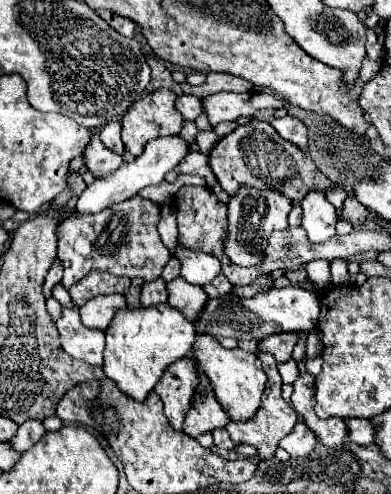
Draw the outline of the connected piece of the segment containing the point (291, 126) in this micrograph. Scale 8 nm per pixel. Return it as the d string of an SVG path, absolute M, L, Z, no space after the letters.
M286 115L286 117L276 117L272 119L272 127L278 131L278 135L282 135L286 141L306 149L308 147L308 137L306 137L306 125L294 117L294 115Z

